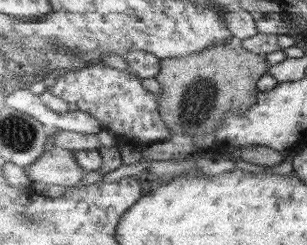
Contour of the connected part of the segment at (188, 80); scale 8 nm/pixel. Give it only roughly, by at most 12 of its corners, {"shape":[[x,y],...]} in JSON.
{"shape":[[233,43],[161,60],[176,135],[218,129],[258,104],[272,65]]}

